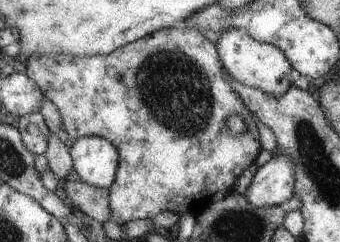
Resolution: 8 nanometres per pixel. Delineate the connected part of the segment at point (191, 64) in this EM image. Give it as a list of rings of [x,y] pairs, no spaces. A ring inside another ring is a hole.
[[[173,25],[171,28],[159,29],[159,31],[155,31],[153,34],[147,35],[147,37],[119,47],[119,49],[112,51],[109,55],[34,55],[26,63],[26,74],[39,85],[45,96],[56,105],[62,118],[62,125],[71,140],[75,141],[81,139],[81,137],[87,137],[87,135],[99,135],[99,137],[111,140],[111,143],[114,143],[115,147],[118,148],[120,157],[118,178],[115,179],[115,183],[109,188],[109,191],[111,191],[111,209],[113,209],[111,220],[115,221],[117,225],[125,225],[129,221],[153,219],[155,215],[165,213],[165,211],[171,211],[174,214],[179,213],[179,216],[183,215],[183,213],[199,215],[201,209],[205,209],[211,203],[221,201],[228,195],[233,194],[235,192],[233,185],[235,185],[239,175],[247,167],[253,165],[255,159],[259,157],[262,148],[261,133],[259,133],[259,125],[257,125],[258,117],[250,110],[250,107],[247,107],[246,103],[243,103],[243,99],[239,97],[239,92],[235,91],[235,86],[227,77],[227,72],[223,67],[217,44],[211,43],[205,37],[204,32],[185,27],[184,25]],[[231,115],[243,115],[245,117],[247,127],[249,127],[249,131],[245,135],[235,135],[235,133],[231,133],[227,129],[227,119]]]

